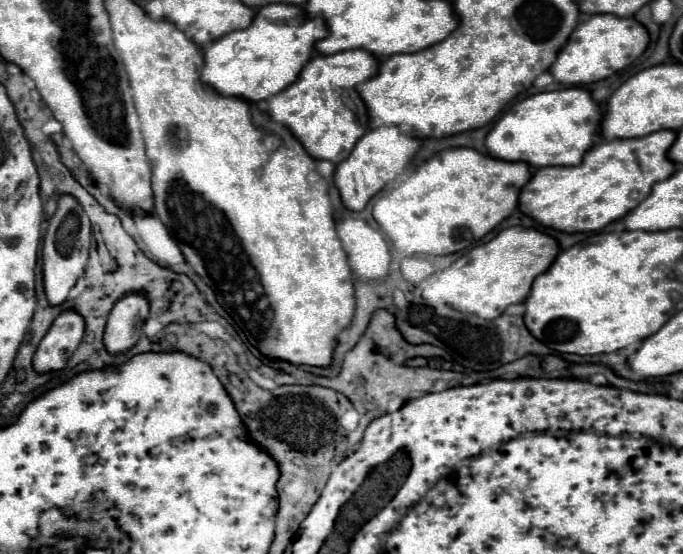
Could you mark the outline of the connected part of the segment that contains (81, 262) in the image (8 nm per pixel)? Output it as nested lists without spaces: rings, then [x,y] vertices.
[[[70,193],[60,195],[56,213],[48,221],[48,229],[44,235],[44,247],[42,247],[44,289],[46,289],[46,297],[52,305],[64,303],[68,297],[68,291],[74,287],[74,283],[82,275],[86,261],[88,261],[90,239],[92,239],[90,221],[88,221],[88,215],[84,213],[84,207]]]

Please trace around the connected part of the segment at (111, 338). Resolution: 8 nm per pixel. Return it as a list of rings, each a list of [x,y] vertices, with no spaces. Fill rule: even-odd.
[[[140,291],[128,293],[112,307],[104,333],[104,345],[110,353],[122,353],[138,341],[140,327],[148,317],[148,307],[150,303]]]

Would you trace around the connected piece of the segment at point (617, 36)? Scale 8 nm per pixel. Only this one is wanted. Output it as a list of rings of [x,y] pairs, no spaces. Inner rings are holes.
[[[610,13],[592,15],[588,21],[582,21],[574,29],[566,47],[558,53],[558,59],[550,67],[550,73],[564,85],[588,85],[606,79],[612,73],[634,63],[634,59],[638,59],[646,51],[648,43],[648,29],[634,17],[616,17]]]

